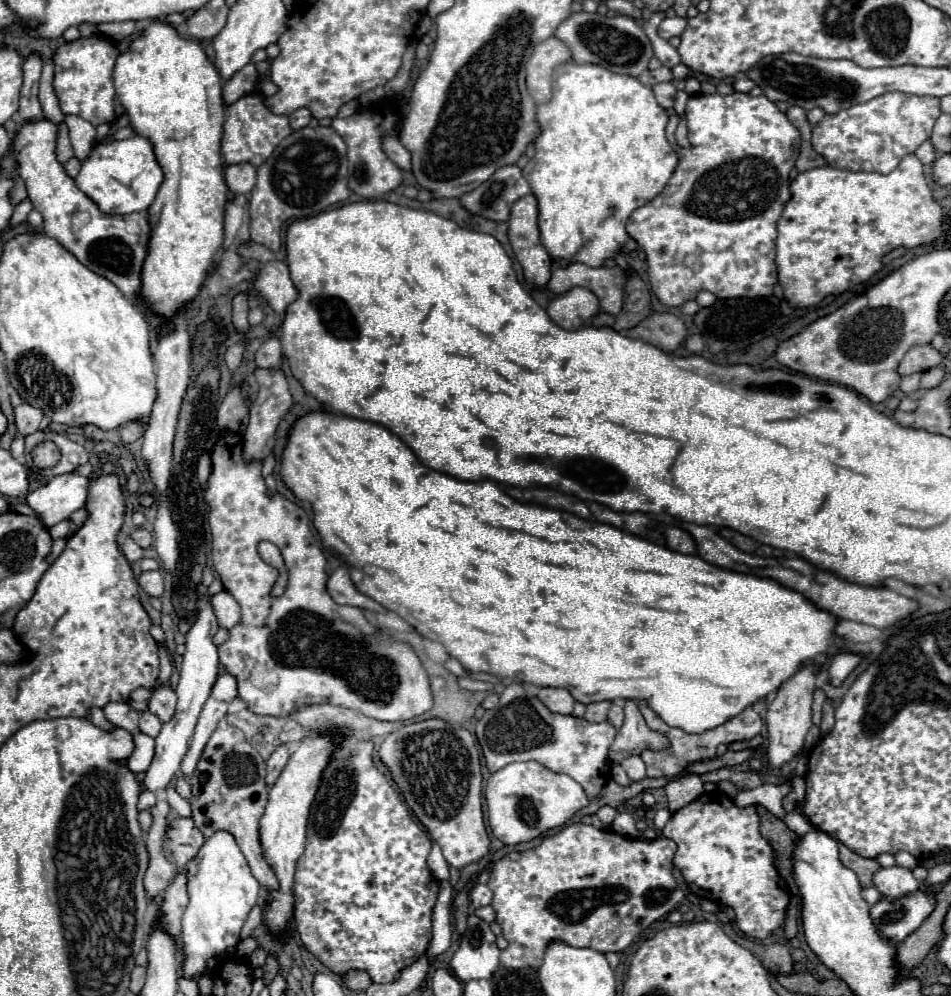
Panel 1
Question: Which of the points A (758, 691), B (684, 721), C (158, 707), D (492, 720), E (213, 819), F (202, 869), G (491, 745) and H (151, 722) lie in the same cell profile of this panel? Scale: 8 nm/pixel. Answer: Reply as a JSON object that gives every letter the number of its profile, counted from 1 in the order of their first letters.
{"A":1,"B":1,"C":2,"D":3,"E":4,"F":5,"G":3,"H":6}

